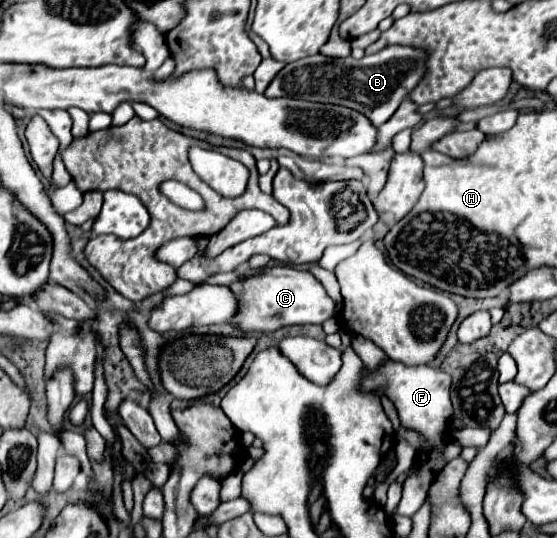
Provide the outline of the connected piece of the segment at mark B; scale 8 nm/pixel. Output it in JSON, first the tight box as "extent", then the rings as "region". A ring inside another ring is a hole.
{"extent":[266,45,428,127],"region":[[[388,45],[374,55],[364,55],[362,59],[344,57],[334,59],[326,55],[312,55],[306,59],[298,59],[294,63],[286,63],[278,77],[266,89],[266,97],[302,97],[306,101],[318,103],[336,103],[364,113],[372,125],[380,127],[386,123],[404,97],[418,85],[418,81],[426,75],[426,59],[428,53],[420,47],[406,45]]]}

